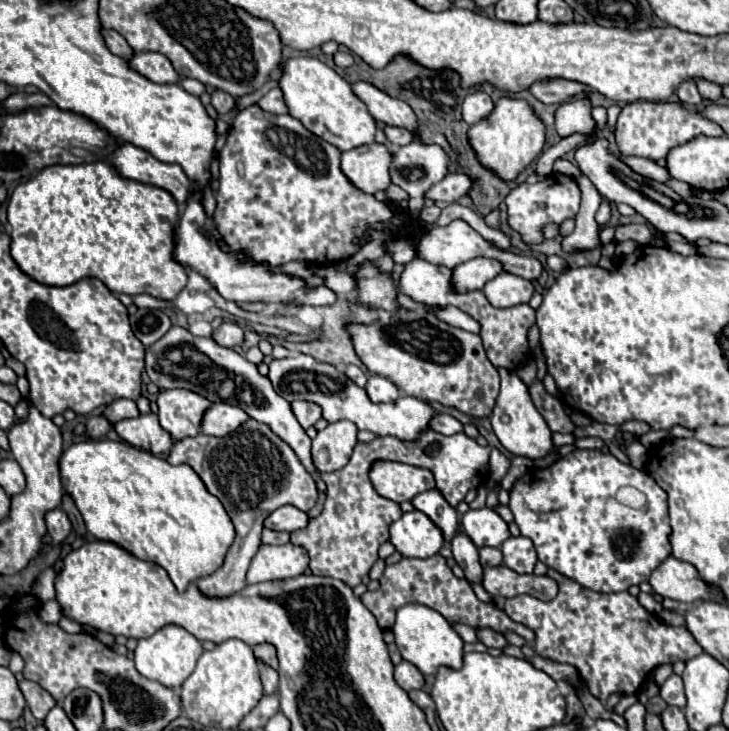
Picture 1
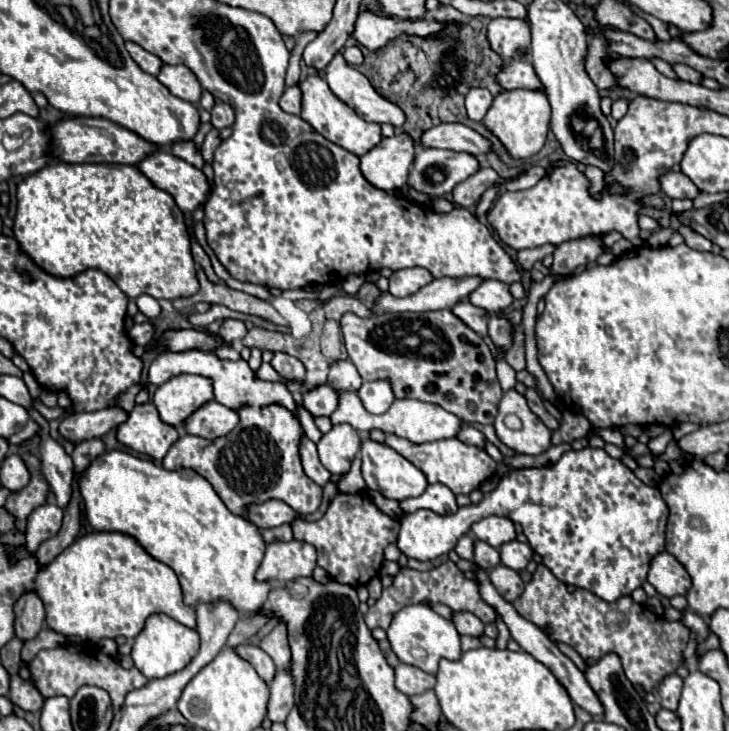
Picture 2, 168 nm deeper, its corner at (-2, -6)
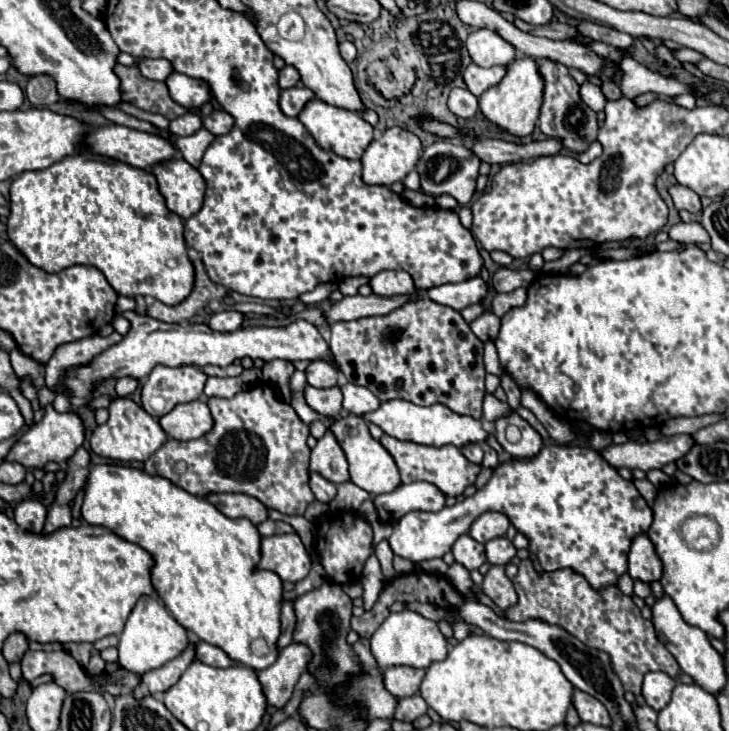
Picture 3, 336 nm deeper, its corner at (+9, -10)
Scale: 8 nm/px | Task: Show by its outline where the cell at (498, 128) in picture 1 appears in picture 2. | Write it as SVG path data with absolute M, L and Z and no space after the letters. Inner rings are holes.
M506 90L500 92L494 98L492 108L484 116L482 124L502 142L502 146L508 150L508 154L516 160L530 158L538 154L546 142L548 134L548 122L550 122L550 104L544 92L532 92L532 90Z

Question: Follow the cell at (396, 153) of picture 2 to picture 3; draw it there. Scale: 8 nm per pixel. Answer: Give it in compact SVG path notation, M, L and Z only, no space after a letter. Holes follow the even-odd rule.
M399 126L385 130L369 144L361 158L363 180L379 186L391 186L393 182L403 180L417 166L421 148L423 146L413 132Z

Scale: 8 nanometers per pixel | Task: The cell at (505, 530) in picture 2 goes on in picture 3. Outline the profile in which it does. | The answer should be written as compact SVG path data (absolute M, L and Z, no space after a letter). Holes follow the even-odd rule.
M485 512L485 514L481 514L481 516L473 522L469 534L471 534L477 542L485 544L485 542L489 542L489 540L493 540L493 538L505 536L509 524L511 524L511 522L509 522L509 518L507 518L505 514L501 514L501 512Z

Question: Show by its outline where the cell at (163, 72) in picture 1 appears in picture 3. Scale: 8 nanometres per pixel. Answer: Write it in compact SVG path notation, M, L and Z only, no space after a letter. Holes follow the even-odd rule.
M173 72L167 78L167 86L169 86L171 98L185 108L201 108L201 104L207 104L213 98L209 92L209 86L203 80L197 80L179 72Z

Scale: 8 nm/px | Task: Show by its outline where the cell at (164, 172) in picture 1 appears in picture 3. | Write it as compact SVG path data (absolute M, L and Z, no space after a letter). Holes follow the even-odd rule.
M173 158L153 166L153 174L171 212L183 220L199 212L205 196L205 180L197 168L183 158Z

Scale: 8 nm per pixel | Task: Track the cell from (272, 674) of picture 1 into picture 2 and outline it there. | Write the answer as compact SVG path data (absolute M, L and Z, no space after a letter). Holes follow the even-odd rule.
M240 644L240 646L236 646L236 652L254 666L258 676L266 684L272 684L272 680L276 676L276 666L274 666L272 658L266 652L262 652L256 644Z

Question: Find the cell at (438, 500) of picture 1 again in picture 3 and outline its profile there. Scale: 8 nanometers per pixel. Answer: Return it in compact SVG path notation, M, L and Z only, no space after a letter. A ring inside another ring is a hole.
M429 482L401 484L393 492L379 494L373 498L379 520L385 524L395 524L401 516L413 510L437 512L445 506L445 494Z

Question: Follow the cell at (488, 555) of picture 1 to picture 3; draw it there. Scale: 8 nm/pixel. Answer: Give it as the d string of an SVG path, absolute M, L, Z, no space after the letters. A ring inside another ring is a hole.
M463 534L455 540L453 548L451 548L453 556L455 556L455 562L463 564L467 570L477 570L481 564L487 562L485 558L485 548L473 540L469 534Z

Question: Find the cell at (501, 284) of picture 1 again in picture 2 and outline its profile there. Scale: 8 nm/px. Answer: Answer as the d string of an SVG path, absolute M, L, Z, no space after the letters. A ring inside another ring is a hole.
M484 280L470 296L468 302L472 302L478 308L484 308L486 312L502 312L514 302L514 296L510 294L510 286L500 280Z

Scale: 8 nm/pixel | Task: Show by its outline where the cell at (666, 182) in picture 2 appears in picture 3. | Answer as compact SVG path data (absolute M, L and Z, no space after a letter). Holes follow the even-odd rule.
M677 184L677 186L673 186L669 190L669 194L671 194L677 210L687 210L687 212L693 212L693 214L699 214L703 210L701 198L691 188L687 188L687 186Z

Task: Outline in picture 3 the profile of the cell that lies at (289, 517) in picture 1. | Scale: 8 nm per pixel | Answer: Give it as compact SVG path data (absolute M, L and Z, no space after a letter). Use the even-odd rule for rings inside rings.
M211 492L205 496L217 510L221 510L229 518L249 518L253 524L261 524L267 520L267 508L251 496L245 494L233 494L233 492Z

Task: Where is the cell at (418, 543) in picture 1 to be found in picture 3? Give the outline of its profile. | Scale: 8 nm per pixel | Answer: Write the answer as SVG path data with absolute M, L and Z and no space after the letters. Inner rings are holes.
M545 444L537 456L529 460L507 460L493 470L491 480L477 490L473 496L457 502L455 506L445 506L439 512L409 512L405 514L395 526L389 538L393 552L401 558L411 562L423 562L431 558L441 558L445 552L451 550L451 544L461 536L467 534L471 524L487 510L503 512L509 516L511 524L529 538L529 550L533 556L539 558L543 570L559 570L559 568L573 568L575 572L583 574L587 582L599 590L607 584L617 584L619 576L627 572L627 554L631 542L637 534L647 532L653 522L653 512L647 502L641 498L633 482L623 480L613 466L609 466L599 452L581 446L559 446L559 444Z

